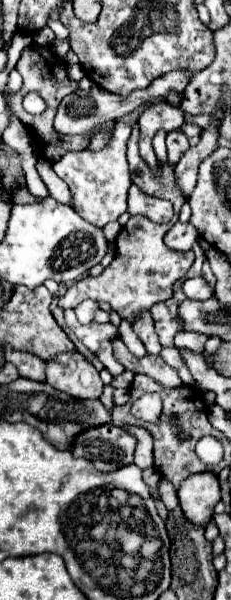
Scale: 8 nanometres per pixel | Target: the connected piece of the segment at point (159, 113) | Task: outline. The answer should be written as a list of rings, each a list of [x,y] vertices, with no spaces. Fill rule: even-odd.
[[[153,104],[149,108],[143,110],[141,118],[139,118],[139,130],[141,130],[141,138],[139,138],[139,152],[141,158],[149,164],[149,166],[157,166],[157,156],[153,152],[151,140],[159,130],[175,130],[183,124],[183,114],[169,106],[169,104]]]

